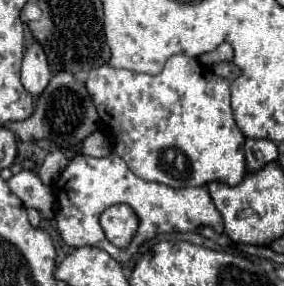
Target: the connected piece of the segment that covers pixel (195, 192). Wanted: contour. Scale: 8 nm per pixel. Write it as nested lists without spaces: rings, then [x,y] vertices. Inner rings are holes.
[[[75,155],[69,159],[67,167],[55,181],[55,193],[59,195],[59,213],[55,217],[57,221],[57,231],[61,239],[69,247],[101,247],[105,249],[113,259],[119,263],[125,263],[131,259],[139,245],[147,239],[151,239],[157,233],[171,233],[171,231],[195,231],[199,225],[209,225],[217,233],[223,231],[221,227],[221,215],[215,209],[209,191],[205,187],[181,187],[173,189],[163,183],[153,183],[145,181],[141,177],[135,177],[125,161],[119,155],[109,155],[103,159],[89,157],[89,155]],[[115,203],[127,203],[139,217],[139,227],[137,233],[131,241],[129,247],[117,249],[105,239],[105,233],[99,225],[99,215],[103,209],[115,205]]]

